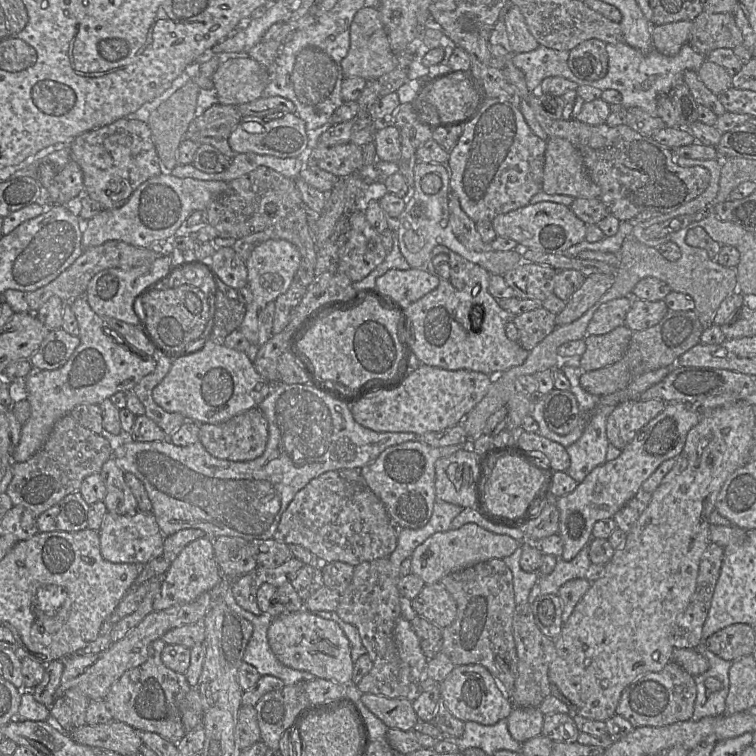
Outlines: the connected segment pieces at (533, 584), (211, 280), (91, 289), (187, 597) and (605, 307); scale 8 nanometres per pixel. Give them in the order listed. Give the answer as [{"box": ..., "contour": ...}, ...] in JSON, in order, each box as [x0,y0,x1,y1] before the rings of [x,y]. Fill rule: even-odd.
[{"box":[502,545,541,606],"contour":[[[519,545],[512,555],[502,559],[513,575],[513,587],[517,606],[527,603],[532,604],[538,596],[541,596],[538,587],[539,573],[525,572],[520,566],[522,551],[523,547]]]},{"box":[169,265,217,337],"contour":[[[190,265],[177,270],[169,281],[169,287],[192,285],[199,288],[206,296],[209,303],[209,321],[204,335],[212,337],[215,315],[215,301],[217,291],[217,278],[202,265]]]},{"box":[85,255,179,329],"contour":[[[161,255],[152,263],[140,267],[128,270],[109,268],[100,271],[88,283],[85,298],[92,310],[101,318],[115,318],[142,329],[144,323],[141,323],[133,309],[134,301],[139,295],[145,295],[152,286],[157,284],[168,274],[170,265],[177,257],[179,256]]]},{"box":[154,536,222,610],"contour":[[[203,536],[189,543],[174,559],[161,579],[161,590],[154,600],[154,610],[164,610],[194,601],[212,590],[221,580],[222,572],[216,562],[213,539]]]},{"box":[587,296,633,336],"contour":[[[627,296],[602,304],[587,327],[587,336],[604,335],[625,325],[633,300],[631,296]]]}]

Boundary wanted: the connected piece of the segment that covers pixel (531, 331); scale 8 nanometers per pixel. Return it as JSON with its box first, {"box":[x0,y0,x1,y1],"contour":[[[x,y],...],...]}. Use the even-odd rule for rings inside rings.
{"box":[513,307,557,353],"contour":[[[542,307],[515,316],[513,322],[519,330],[519,344],[529,353],[557,327],[556,314]]]}

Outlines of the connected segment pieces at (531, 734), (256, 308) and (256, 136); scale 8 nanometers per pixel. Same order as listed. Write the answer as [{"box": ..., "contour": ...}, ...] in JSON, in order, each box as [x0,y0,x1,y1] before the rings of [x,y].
[{"box":[507,707,544,745],"contour":[[[514,707],[507,717],[509,733],[523,745],[528,740],[542,735],[544,717],[538,708]]]},{"box":[239,239,301,346],"contour":[[[270,239],[256,246],[245,262],[248,286],[252,291],[253,300],[246,305],[246,314],[239,329],[251,344],[262,346],[271,337],[264,327],[266,305],[288,290],[300,267],[301,254],[297,247],[287,240]]]},{"box":[229,113,308,158],"contour":[[[285,113],[283,117],[265,121],[263,118],[243,117],[229,138],[231,148],[237,153],[255,153],[279,158],[298,157],[308,147],[305,122],[296,113]]]}]

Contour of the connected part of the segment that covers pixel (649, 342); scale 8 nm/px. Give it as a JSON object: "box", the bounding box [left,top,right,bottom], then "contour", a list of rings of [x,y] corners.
{"box":[580,309,704,397],"contour":[[[669,309],[659,324],[633,332],[628,349],[619,362],[583,373],[580,377],[580,385],[588,393],[599,397],[622,390],[643,373],[675,364],[683,354],[700,343],[704,330],[695,309],[685,311]]]}

